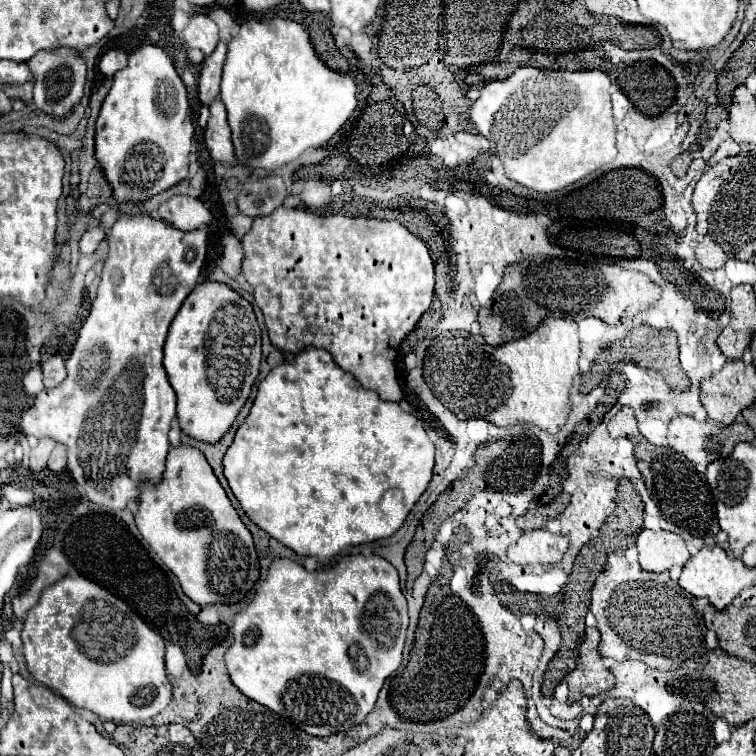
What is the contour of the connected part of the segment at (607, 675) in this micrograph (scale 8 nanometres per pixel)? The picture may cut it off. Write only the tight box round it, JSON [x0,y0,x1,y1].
[566,628,614,700]

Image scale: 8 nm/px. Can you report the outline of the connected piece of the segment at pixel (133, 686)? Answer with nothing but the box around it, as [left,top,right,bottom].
[22,574,174,722]

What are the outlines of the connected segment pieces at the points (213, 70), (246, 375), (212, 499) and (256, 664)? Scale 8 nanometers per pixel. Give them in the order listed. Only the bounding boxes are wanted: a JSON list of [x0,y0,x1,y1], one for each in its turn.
[[198,42,226,106],[164,280,260,442],[136,444,260,604],[226,554,408,736]]

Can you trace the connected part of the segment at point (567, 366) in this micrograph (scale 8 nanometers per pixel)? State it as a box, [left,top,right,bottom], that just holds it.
[488,316,580,432]

